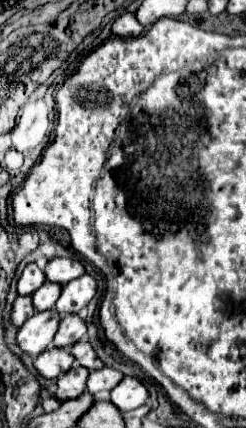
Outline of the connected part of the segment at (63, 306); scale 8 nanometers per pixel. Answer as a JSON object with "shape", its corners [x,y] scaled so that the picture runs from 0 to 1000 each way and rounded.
{"shape":[[[362,640],[329,645],[329,650],[305,650],[297,659],[272,659],[248,678],[248,692],[224,710],[224,724],[248,734],[248,738],[272,738],[272,734],[313,734],[321,724],[337,724],[362,701],[386,692],[394,682],[394,664],[386,664],[386,650],[370,650]]]}

